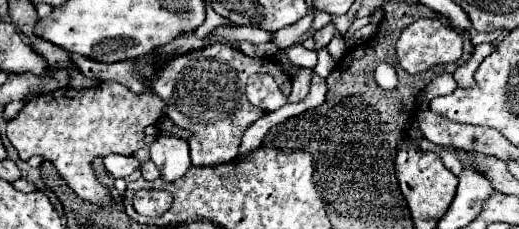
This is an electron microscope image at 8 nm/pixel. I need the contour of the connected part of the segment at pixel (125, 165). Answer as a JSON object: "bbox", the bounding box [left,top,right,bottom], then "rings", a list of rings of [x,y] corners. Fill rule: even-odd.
{"bbox":[103,154,141,178],"rings":[[[111,154],[103,158],[103,164],[113,178],[127,178],[135,172],[135,168],[141,166],[133,156],[119,156],[119,154]]]}

